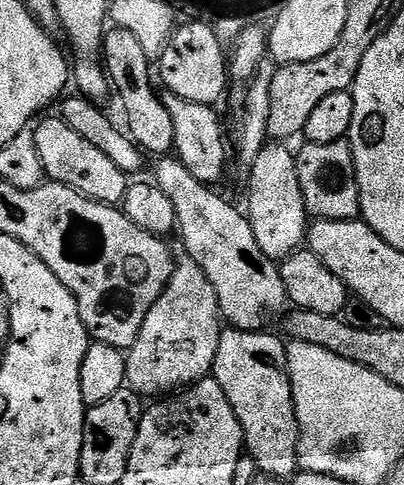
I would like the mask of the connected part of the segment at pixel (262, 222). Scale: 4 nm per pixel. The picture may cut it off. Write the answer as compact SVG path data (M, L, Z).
M265 144L254 160L254 168L246 175L248 182L248 223L258 240L258 248L273 260L283 260L305 245L310 215L302 200L300 173L295 153L284 144Z

